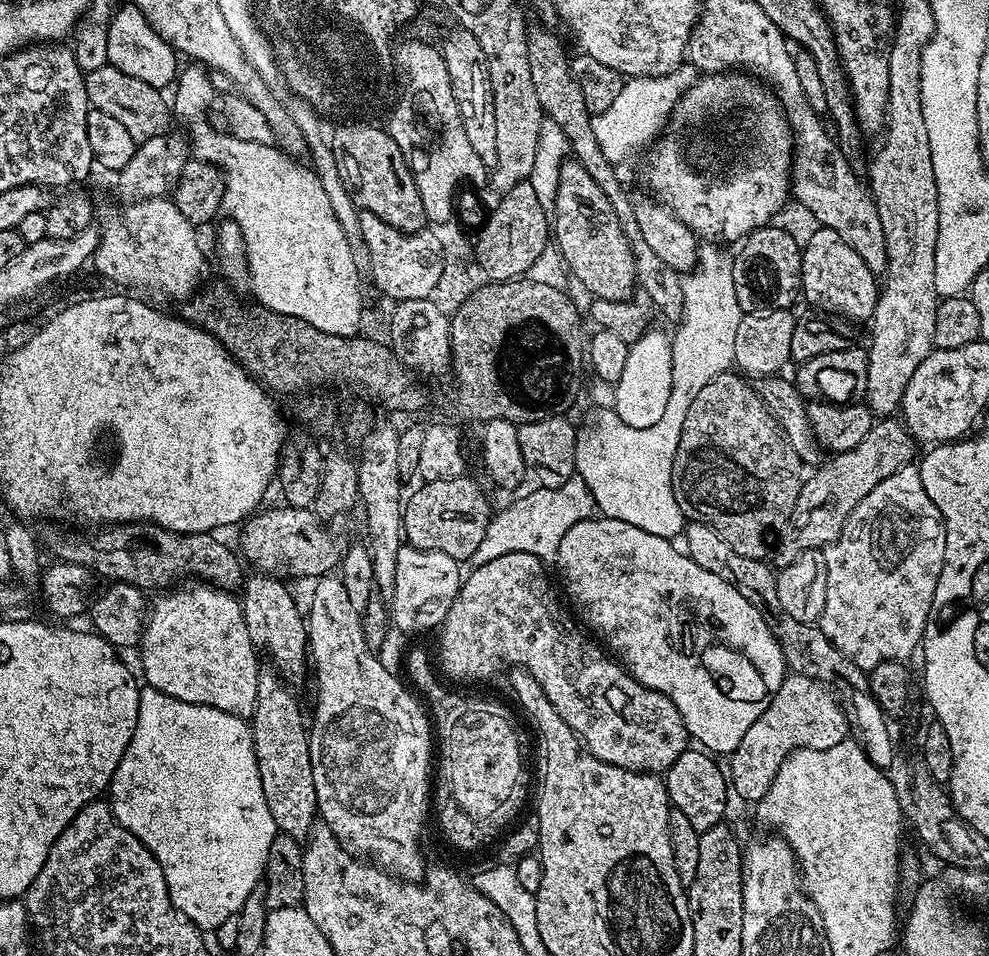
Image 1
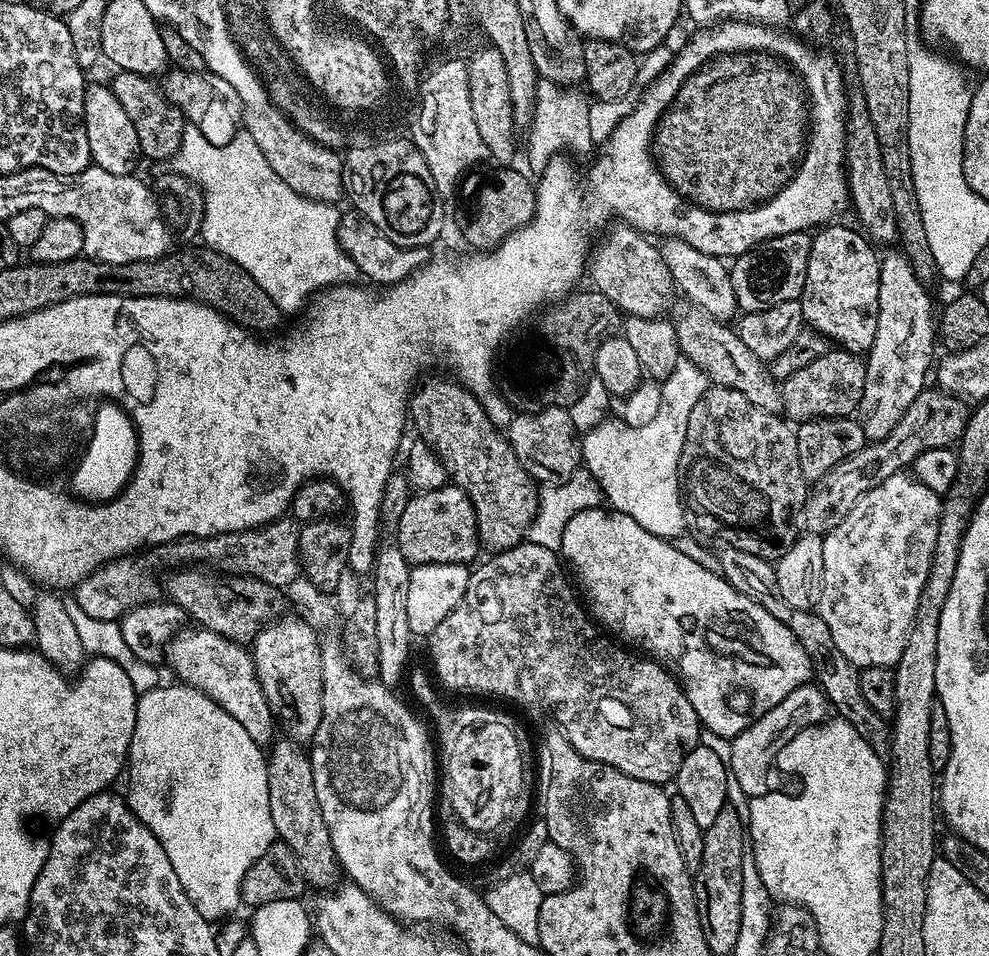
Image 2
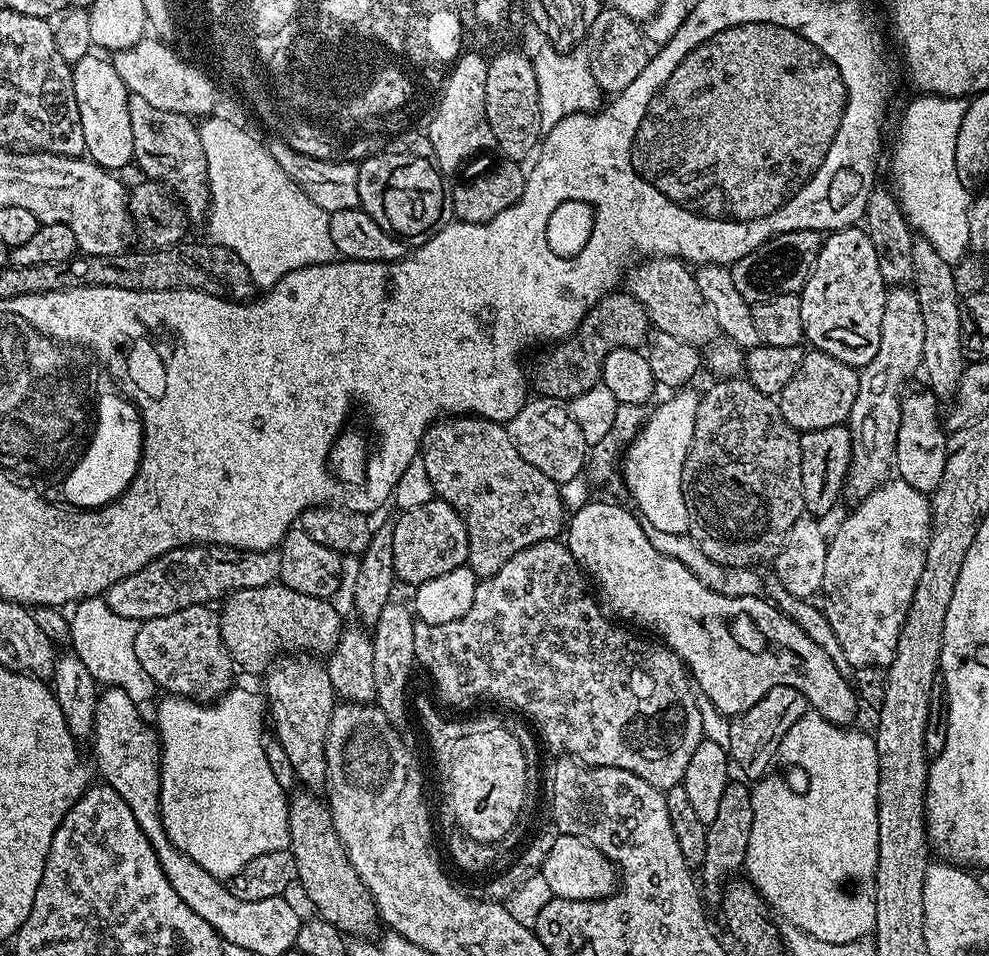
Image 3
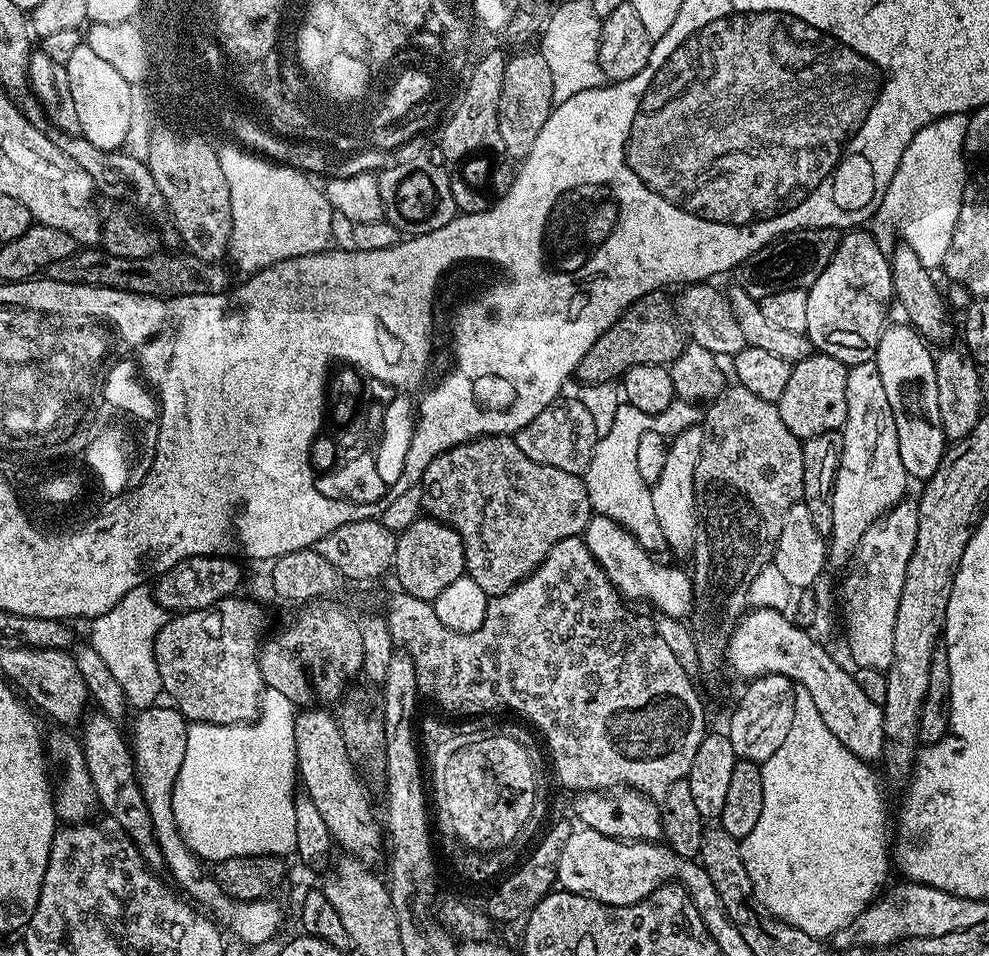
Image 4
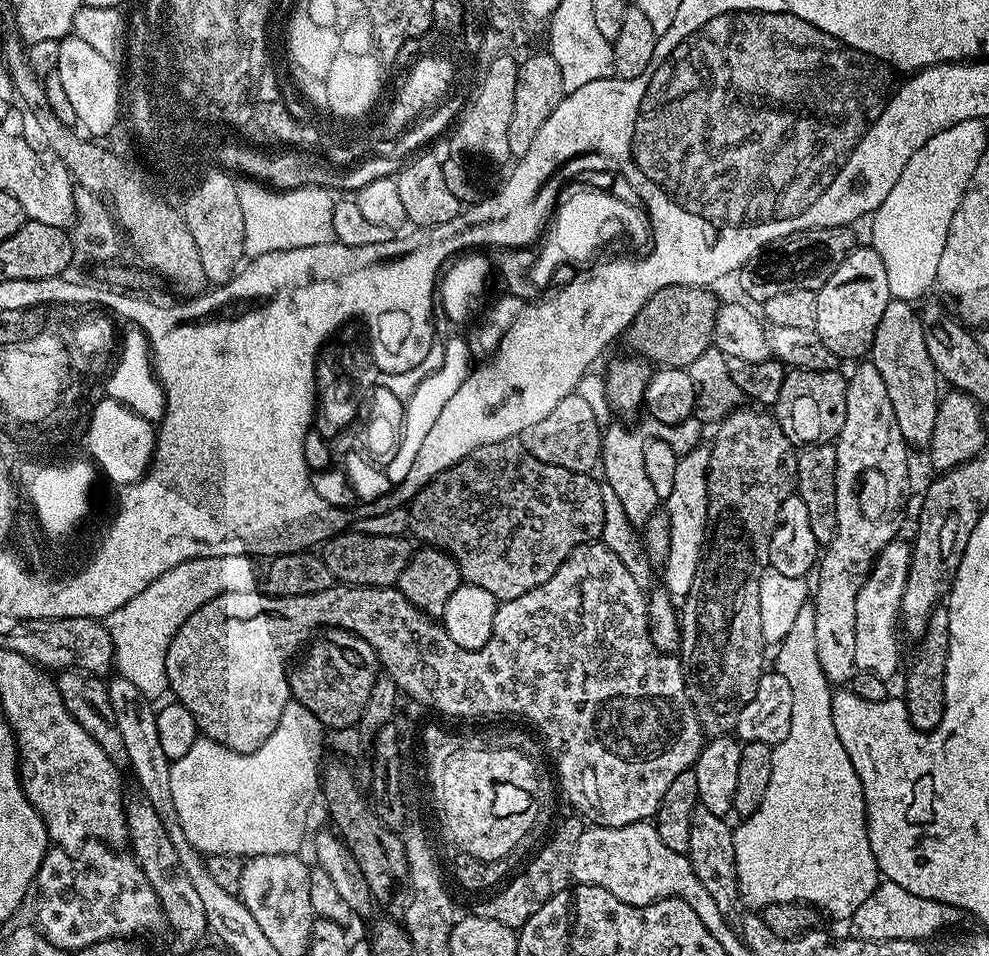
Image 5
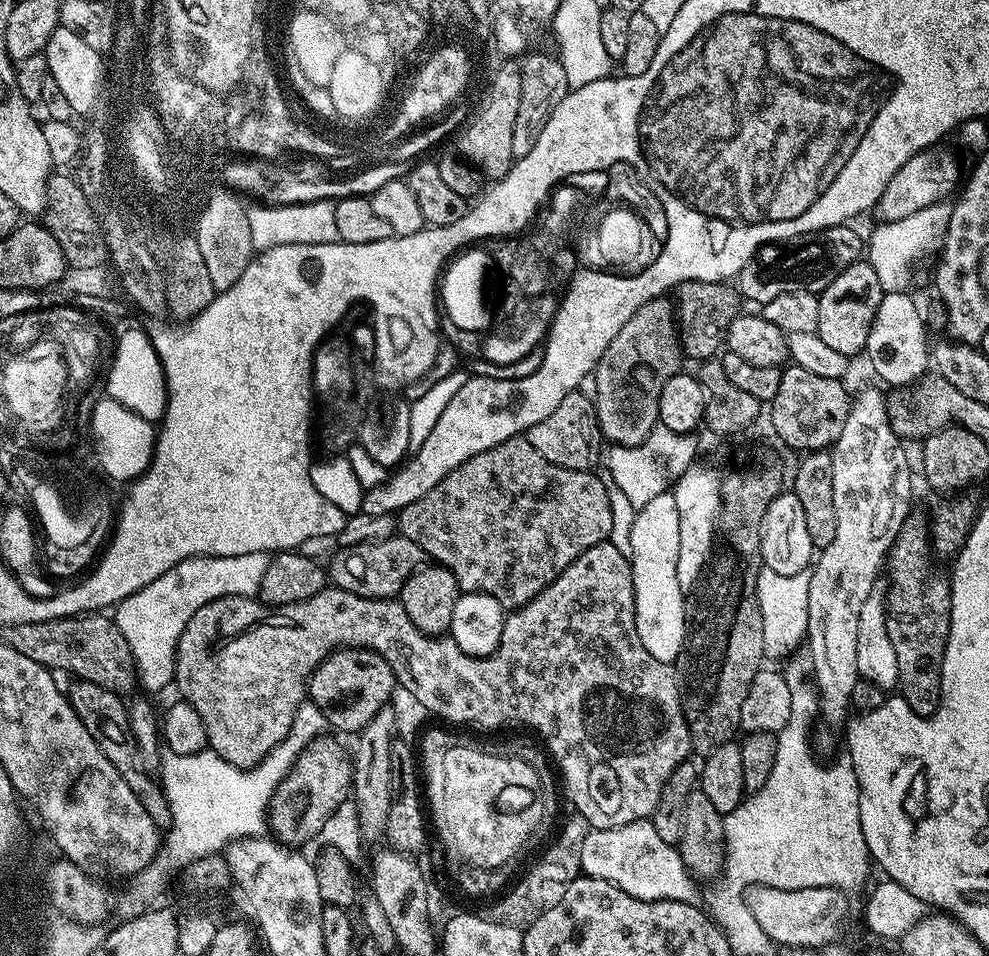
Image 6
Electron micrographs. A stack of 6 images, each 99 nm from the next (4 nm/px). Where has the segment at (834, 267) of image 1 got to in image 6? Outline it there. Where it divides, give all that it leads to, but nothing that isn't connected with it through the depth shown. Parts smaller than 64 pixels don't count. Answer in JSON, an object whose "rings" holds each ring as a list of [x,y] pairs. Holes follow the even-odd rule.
{"rings":[[[867,262],[842,270],[842,274],[838,274],[838,278],[834,278],[834,282],[819,293],[816,335],[832,349],[838,350],[838,354],[846,354],[849,358],[856,358],[859,352],[861,355],[868,347],[874,314],[885,291],[878,282],[878,274],[874,274],[871,264]]]}

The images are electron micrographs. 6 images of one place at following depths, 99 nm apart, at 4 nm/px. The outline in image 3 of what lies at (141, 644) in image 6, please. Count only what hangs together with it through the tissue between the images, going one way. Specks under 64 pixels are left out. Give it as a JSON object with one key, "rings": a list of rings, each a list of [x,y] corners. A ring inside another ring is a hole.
{"rings":[[[104,598],[79,601],[71,609],[70,621],[71,649],[78,658],[82,658],[82,662],[86,662],[86,670],[90,670],[97,685],[120,688],[126,698],[130,698],[138,706],[144,706],[152,695],[157,695],[154,678],[150,678],[150,674],[142,670],[142,662],[138,662],[138,654],[134,652],[137,621],[124,618],[122,614],[114,614]]]}

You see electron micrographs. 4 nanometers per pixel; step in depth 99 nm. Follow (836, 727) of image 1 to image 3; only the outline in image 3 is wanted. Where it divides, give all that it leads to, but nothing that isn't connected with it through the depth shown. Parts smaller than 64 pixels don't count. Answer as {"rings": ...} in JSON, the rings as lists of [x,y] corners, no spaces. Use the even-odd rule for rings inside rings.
{"rings":[[[774,686],[774,690],[750,706],[750,710],[731,721],[730,744],[727,748],[731,763],[735,767],[737,764],[749,776],[749,781],[761,779],[771,769],[768,767],[771,766],[772,759],[777,759],[786,730],[790,730],[790,726],[794,726],[794,722],[798,722],[798,718],[802,718],[802,714],[809,711],[809,708],[808,700],[798,690],[790,686]]]}

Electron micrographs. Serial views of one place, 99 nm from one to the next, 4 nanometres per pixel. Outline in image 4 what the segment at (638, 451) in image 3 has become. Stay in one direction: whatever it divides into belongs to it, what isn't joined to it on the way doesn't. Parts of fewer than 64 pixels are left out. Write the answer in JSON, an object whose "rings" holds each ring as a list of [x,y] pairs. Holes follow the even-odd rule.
{"rings":[[[693,426],[675,433],[671,441],[672,449],[660,468],[660,477],[656,484],[651,485],[654,498],[654,514],[658,514],[658,523],[662,526],[662,534],[666,538],[668,548],[676,551],[684,558],[691,557],[692,549],[696,547],[696,529],[698,517],[696,514],[696,487],[694,486],[694,466],[698,466],[698,458],[702,454],[704,441],[703,427]]]}

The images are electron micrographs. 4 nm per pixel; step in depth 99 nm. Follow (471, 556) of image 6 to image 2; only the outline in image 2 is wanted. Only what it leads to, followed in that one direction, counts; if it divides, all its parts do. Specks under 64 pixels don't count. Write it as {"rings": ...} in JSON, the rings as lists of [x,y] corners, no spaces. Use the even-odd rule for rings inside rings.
{"rings":[[[432,376],[424,385],[421,383],[413,391],[410,397],[411,427],[413,424],[416,427],[415,435],[425,440],[434,450],[434,454],[438,454],[442,466],[446,466],[449,481],[461,488],[470,498],[478,522],[481,545],[492,554],[505,552],[529,535],[529,528],[540,504],[537,481],[533,480],[518,462],[514,450],[508,444],[507,435],[496,428],[494,422],[490,422],[479,398],[455,379],[447,379]]]}

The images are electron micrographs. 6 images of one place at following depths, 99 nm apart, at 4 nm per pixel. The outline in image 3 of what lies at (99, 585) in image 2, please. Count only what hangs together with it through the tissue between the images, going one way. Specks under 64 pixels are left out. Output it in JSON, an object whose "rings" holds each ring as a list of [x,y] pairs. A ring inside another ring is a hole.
{"rings":[[[190,544],[162,554],[154,562],[142,566],[142,570],[114,582],[108,588],[106,599],[114,614],[122,614],[124,618],[143,622],[150,618],[162,618],[166,614],[174,614],[178,610],[186,610],[186,606],[208,604],[216,599],[219,601],[230,592],[254,590],[254,586],[275,584],[279,578],[279,551],[251,552],[245,548],[226,548],[223,544]]]}

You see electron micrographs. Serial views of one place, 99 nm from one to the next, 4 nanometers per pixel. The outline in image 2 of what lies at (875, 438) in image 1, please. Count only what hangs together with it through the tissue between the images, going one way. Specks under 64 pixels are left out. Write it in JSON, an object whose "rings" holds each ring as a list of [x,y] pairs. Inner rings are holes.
{"rings":[[[925,387],[886,438],[865,443],[862,450],[843,459],[815,483],[802,509],[805,529],[813,535],[832,532],[874,486],[915,465],[917,457],[926,450],[953,447],[963,436],[967,417],[968,408],[963,401],[939,387]]]}

